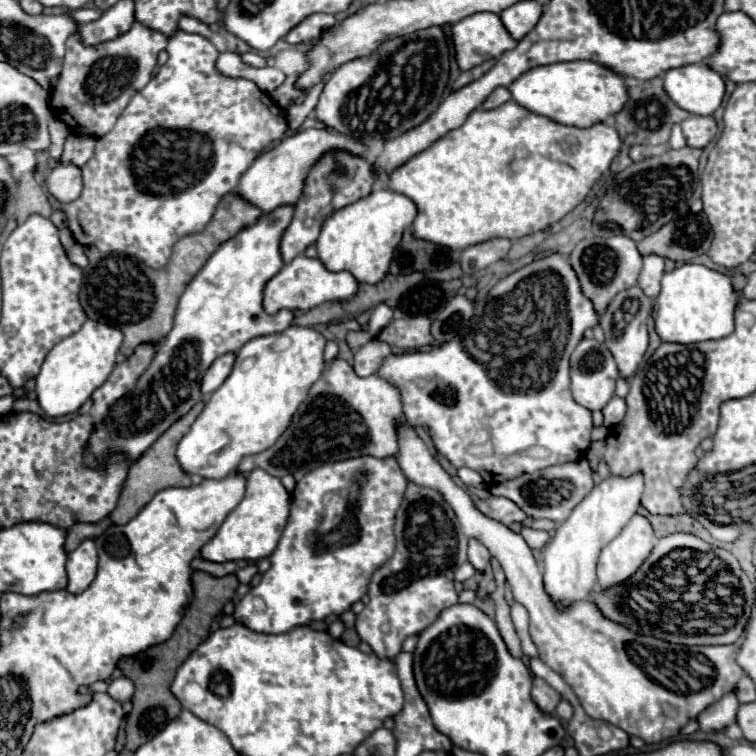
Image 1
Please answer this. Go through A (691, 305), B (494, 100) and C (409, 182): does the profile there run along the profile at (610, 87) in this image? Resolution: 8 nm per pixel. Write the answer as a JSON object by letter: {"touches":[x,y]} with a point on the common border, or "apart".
{"A":"apart","B":{"touches":[510,92]},"C":{"touches":[553,119]}}

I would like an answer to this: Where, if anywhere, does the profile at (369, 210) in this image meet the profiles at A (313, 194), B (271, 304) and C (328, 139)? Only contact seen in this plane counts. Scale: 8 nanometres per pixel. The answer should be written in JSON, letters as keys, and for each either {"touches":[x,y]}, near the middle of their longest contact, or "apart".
{"A":{"touches":[339,210]},"B":{"touches":[336,271]},"C":"apart"}

